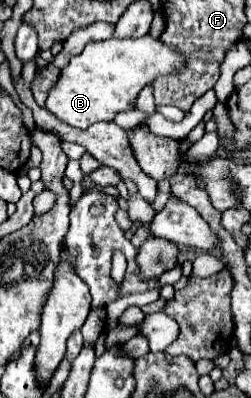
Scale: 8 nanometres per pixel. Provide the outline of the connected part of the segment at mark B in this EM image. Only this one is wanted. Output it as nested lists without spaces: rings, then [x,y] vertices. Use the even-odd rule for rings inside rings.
[[[143,35],[137,39],[107,39],[89,43],[81,55],[73,57],[55,87],[49,91],[47,109],[77,129],[87,129],[97,121],[113,121],[117,113],[135,109],[135,101],[143,87],[159,77],[183,71],[185,57],[181,49],[163,45],[161,39]]]

